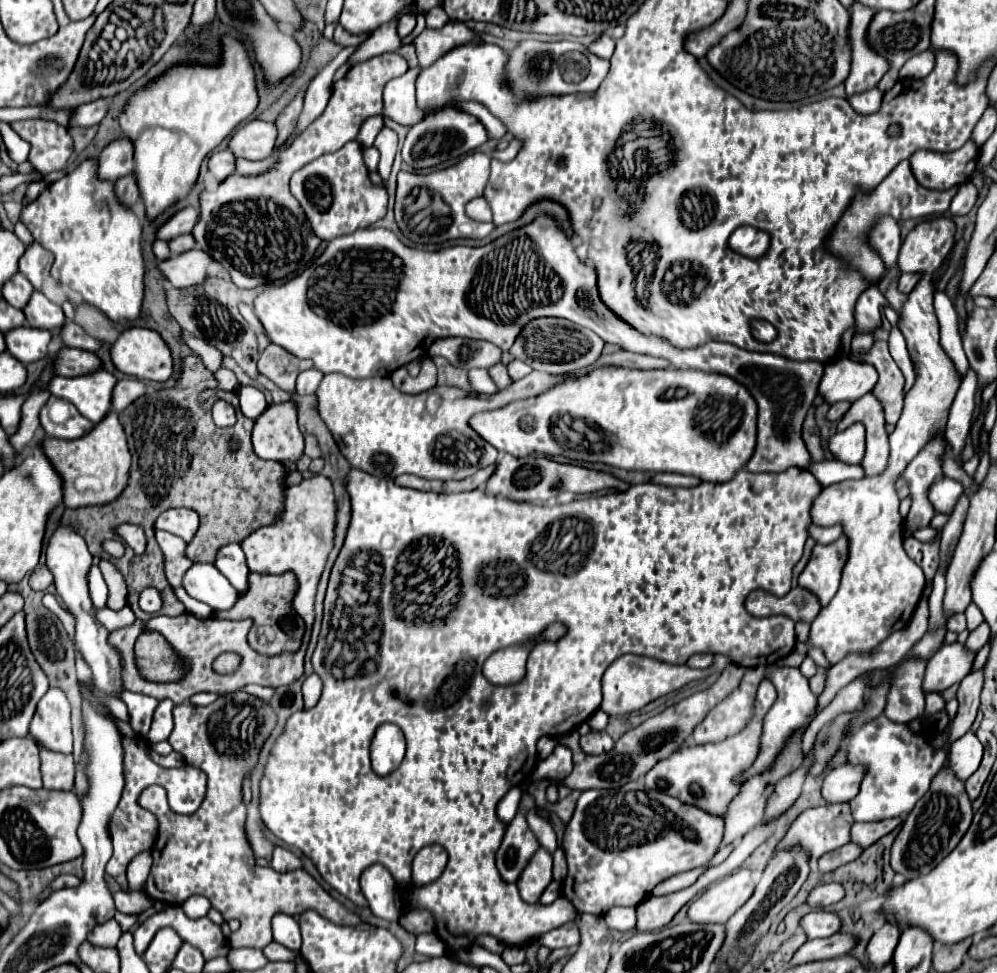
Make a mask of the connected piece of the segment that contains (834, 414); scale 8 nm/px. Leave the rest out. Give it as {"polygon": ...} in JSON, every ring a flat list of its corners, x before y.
{"polygon":[[839,402,839,404,833,404,831,408,829,408,829,412,827,412,827,420,841,420,843,418,843,414,847,412,851,408,851,402]]}

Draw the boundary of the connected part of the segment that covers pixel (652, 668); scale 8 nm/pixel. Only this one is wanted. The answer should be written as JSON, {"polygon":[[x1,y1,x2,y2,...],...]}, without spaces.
{"polygon":[[625,654,619,660,615,660,603,674,603,704,601,704,601,710,607,712,609,716,623,716,623,714,641,710,649,702,653,702,653,700,657,700,657,698,685,686,691,680,704,679,713,672,721,672,727,664,729,664,727,658,717,656,713,668,700,670,689,668,689,666,675,666,675,664,659,662,659,660,645,658,645,656]]}

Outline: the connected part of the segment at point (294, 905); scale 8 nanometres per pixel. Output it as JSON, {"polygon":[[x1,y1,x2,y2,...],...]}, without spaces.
{"polygon":[[235,692,229,696,221,696,219,700,215,700,209,706,193,706,191,702,183,702,173,708,173,720,175,720,175,730,169,736,169,744,173,746,175,752,183,754,183,758,189,766,203,768,203,772,207,774,207,794,205,794,205,800,199,806,199,810,195,810,189,816,171,812,171,808,167,804,166,791,161,786,145,788,139,794,139,800,137,800,139,806,143,806,145,810,153,812,159,818,159,838,155,840,155,848,153,848,153,868,151,868,147,882,143,884,143,892,147,892,147,896,151,900,169,902,171,906,175,906,175,904,181,906,193,894,205,896,211,902,211,906,223,914,225,920,235,918,241,922,237,934,231,934,231,942,229,942,231,948,241,948,241,946,265,948,273,940,271,918,277,912,299,916,303,910,317,910,323,918,329,918,331,922,335,922,339,926,361,924,361,918,355,912,347,910,341,902,337,902,333,896,329,896,329,892,325,892,321,888,321,884,305,870,279,874,273,868,255,866,255,858,253,858,251,846,249,846,249,842,245,838,245,830,243,830,247,812,245,812,245,804,241,802,241,784,243,784,245,774,249,774,253,770,261,744,275,728,275,712,271,710,271,706,261,702,255,696]]}

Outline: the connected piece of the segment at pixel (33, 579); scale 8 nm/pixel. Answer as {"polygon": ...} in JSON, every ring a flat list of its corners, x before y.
{"polygon":[[47,566,35,568,29,576,29,586,33,590,47,590,51,584,53,584,53,574,47,570]]}

